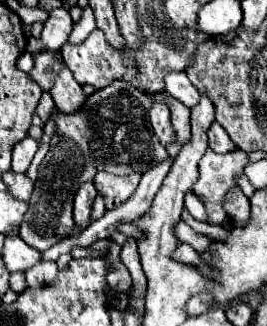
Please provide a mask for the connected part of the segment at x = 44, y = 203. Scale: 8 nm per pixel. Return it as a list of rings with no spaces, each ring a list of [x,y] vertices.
[[[113,81],[111,85],[95,91],[89,99],[87,105],[81,107],[79,113],[65,115],[57,111],[55,123],[57,123],[57,135],[51,139],[51,149],[45,155],[43,163],[39,165],[39,175],[35,181],[35,189],[29,201],[29,211],[25,215],[25,221],[19,229],[19,237],[31,245],[37,251],[47,251],[47,247],[55,245],[59,239],[67,237],[73,233],[75,223],[73,223],[73,197],[79,191],[79,187],[87,181],[93,181],[99,171],[109,171],[111,175],[131,175],[131,173],[145,173],[151,167],[163,163],[169,159],[165,147],[155,139],[155,133],[151,131],[149,123],[149,109],[151,109],[153,99],[133,87],[131,83],[125,81]]]

